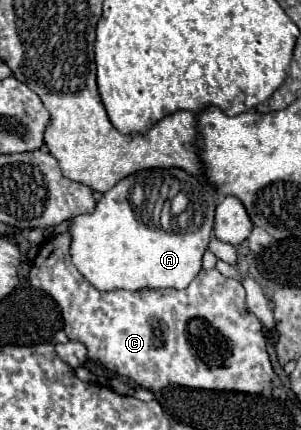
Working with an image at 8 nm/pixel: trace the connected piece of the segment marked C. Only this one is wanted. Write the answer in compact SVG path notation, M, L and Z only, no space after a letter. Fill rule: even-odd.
M57 235L45 245L41 245L39 255L31 267L29 281L33 287L49 293L61 309L63 329L71 341L79 341L87 347L87 359L103 363L109 371L133 379L149 391L159 391L169 385L193 387L193 389L215 389L215 391L241 391L241 393L259 393L271 385L273 369L265 347L265 335L261 321L245 305L245 289L239 281L223 277L217 269L201 271L187 289L139 289L139 291L99 291L95 289L71 263L69 255L69 235ZM203 319L211 329L215 329L227 343L229 353L217 365L209 367L191 345L189 339L189 321Z

